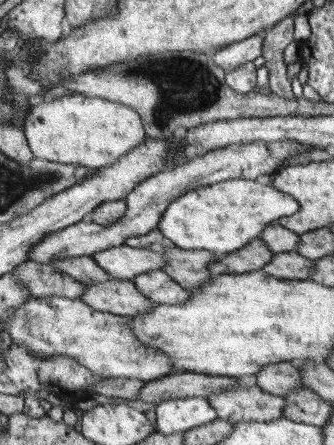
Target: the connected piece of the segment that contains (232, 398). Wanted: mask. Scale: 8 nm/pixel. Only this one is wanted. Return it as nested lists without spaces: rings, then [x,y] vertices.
[[[235,385],[233,389],[213,393],[205,397],[217,411],[217,417],[235,423],[271,423],[283,419],[283,409],[287,401],[265,393],[261,387]]]

